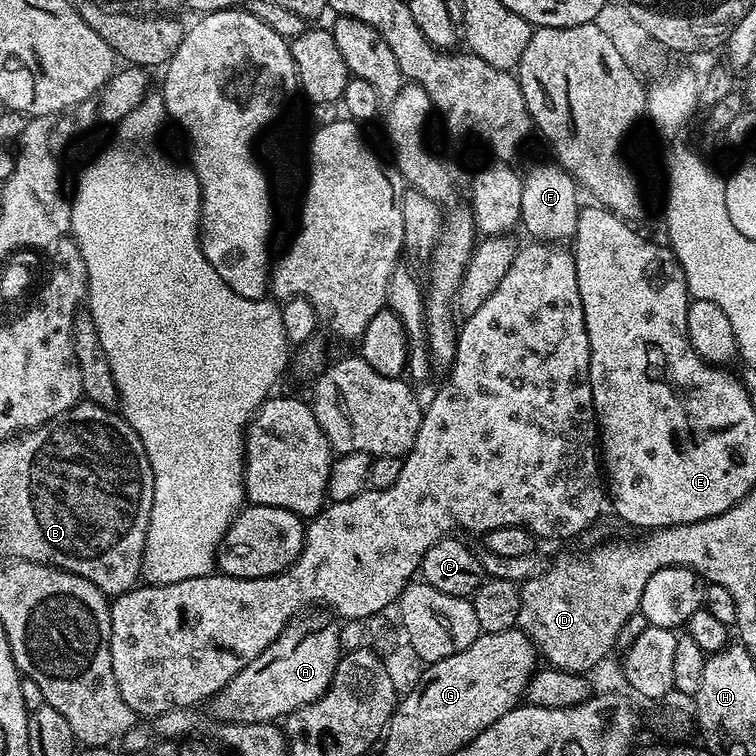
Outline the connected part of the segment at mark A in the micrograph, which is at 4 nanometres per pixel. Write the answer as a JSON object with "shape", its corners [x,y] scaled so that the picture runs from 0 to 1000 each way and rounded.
{"shape":[[[451,837],[431,839],[431,844],[410,844],[378,873],[357,878],[349,889],[341,892],[341,876],[336,886],[325,881],[283,923],[286,931],[284,951],[291,955],[329,958],[331,955],[365,955],[384,946],[389,939],[415,929],[427,918],[442,897],[442,886],[452,866]]]}

